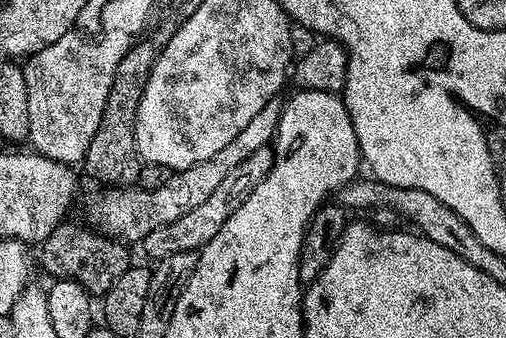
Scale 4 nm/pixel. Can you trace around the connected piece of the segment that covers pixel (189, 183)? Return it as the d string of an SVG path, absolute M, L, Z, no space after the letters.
M281 97L268 100L268 104L264 104L264 108L256 112L256 116L252 116L252 121L229 144L220 148L216 156L212 156L212 160L200 160L200 164L192 164L192 168L173 171L167 182L160 184L160 188L144 190L137 185L111 185L109 188L102 188L106 190L100 191L86 206L86 214L90 217L89 225L115 240L138 244L154 229L180 219L186 212L191 212L192 208L200 207L219 187L219 183L227 178L232 168L239 167L256 149L273 143L283 105Z

